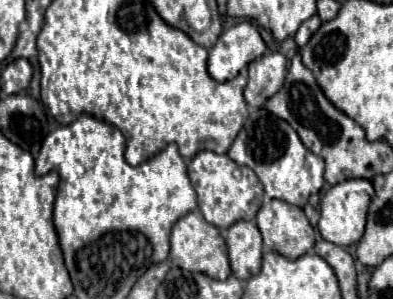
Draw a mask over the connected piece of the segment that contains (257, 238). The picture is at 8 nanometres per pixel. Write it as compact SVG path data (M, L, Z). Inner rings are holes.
M239 220L225 232L231 270L237 278L247 280L261 270L263 238L255 222Z

